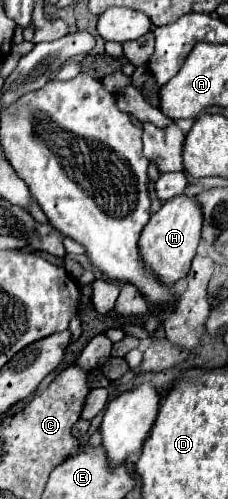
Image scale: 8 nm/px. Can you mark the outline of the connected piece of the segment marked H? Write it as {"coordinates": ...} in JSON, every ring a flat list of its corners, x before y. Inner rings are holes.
{"coordinates":[[177,195,175,199,167,201,157,213,153,213,149,223,143,227,139,251,143,253,143,261,155,269,155,275,159,281,163,281,163,285,173,285,175,281,187,277,201,239,201,223,203,215,197,201,185,195]]}

